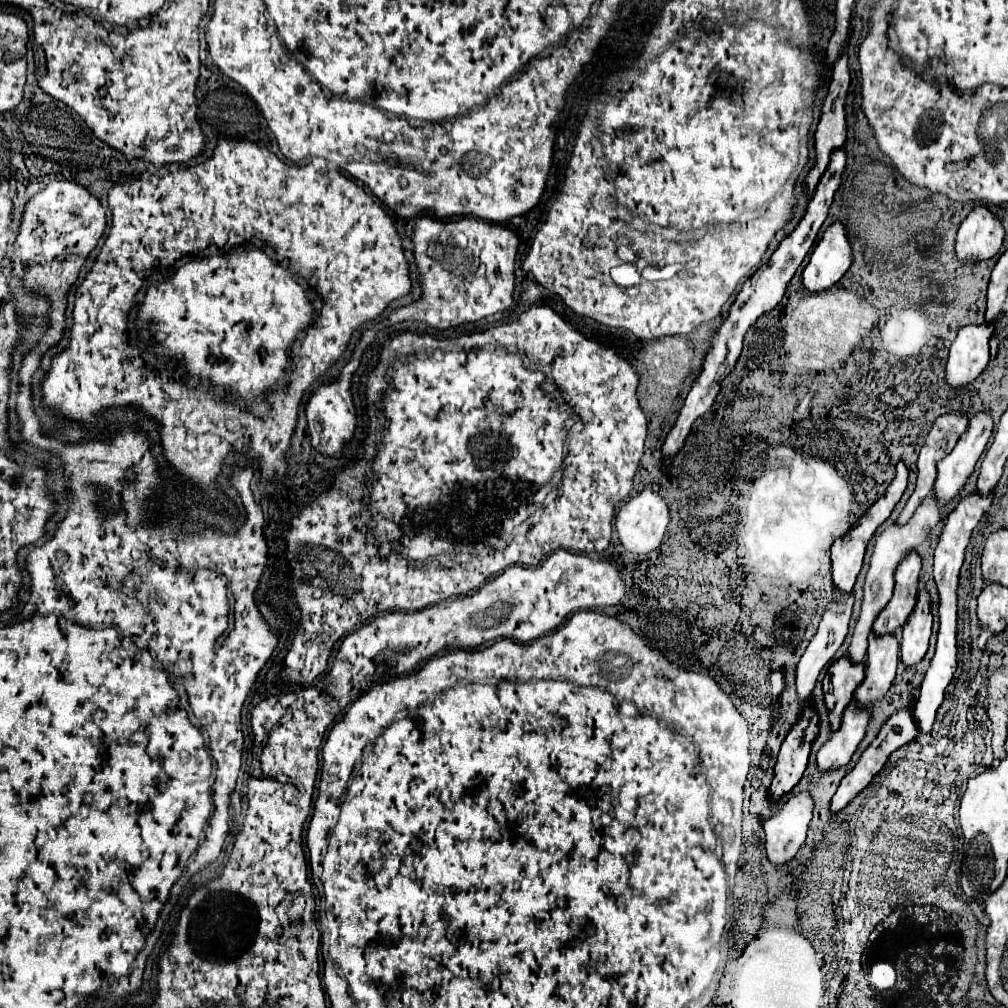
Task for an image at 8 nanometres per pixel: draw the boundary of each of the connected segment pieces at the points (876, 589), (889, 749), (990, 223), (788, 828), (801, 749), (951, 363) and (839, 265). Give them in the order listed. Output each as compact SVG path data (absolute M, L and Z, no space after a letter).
M929 494L921 506L917 508L917 512L913 514L913 518L905 524L905 526L887 526L879 536L877 536L877 542L875 542L875 548L873 548L873 556L871 556L871 566L869 566L869 572L867 572L867 578L865 578L865 596L863 596L863 604L861 604L861 612L859 612L859 618L857 618L857 624L855 624L855 630L853 630L853 636L851 636L851 644L849 644L849 650L847 650L847 658L857 662L857 664L863 664L865 662L865 654L867 654L867 638L871 634L871 628L873 628L873 622L875 618L879 616L879 612L883 610L883 606L887 606L887 602L891 600L891 594L893 594L893 588L895 588L895 570L899 566L899 560L903 560L911 550L915 550L929 534L929 530L939 522L939 510L937 510L937 504L935 504L935 498L933 494Z
M897 712L897 714L893 714L893 716L887 720L887 724L881 728L881 732L877 734L877 738L871 742L871 746L861 754L861 760L857 762L857 766L841 780L837 792L835 792L833 800L831 800L831 808L829 808L829 810L831 810L833 814L841 812L865 786L869 786L869 782L871 782L871 780L877 776L877 772L885 766L885 762L889 760L889 756L891 756L897 748L901 748L901 746L905 746L907 742L911 742L915 736L917 736L917 726L915 726L915 720L911 718L911 712Z
M973 208L961 222L955 238L955 254L963 264L993 258L1003 244L1001 222L987 208Z
M807 792L791 796L783 810L763 822L765 850L773 866L783 866L795 858L805 842L807 826L811 822L813 800Z
M807 702L805 712L799 716L797 724L787 734L787 738L781 746L781 752L777 756L775 776L773 776L773 782L771 782L769 792L767 792L773 802L777 802L785 794L789 794L791 788L803 776L803 772L807 768L811 742L815 740L815 736L819 732L817 720L819 720L819 716L815 714L815 710Z
M965 326L959 330L955 342L949 348L947 374L945 384L951 392L959 392L967 384L971 384L989 362L989 338L993 334L993 326Z
M841 222L831 224L817 248L811 254L809 264L803 270L803 288L809 292L823 292L831 288L835 282L851 266L851 246L847 242L847 232Z

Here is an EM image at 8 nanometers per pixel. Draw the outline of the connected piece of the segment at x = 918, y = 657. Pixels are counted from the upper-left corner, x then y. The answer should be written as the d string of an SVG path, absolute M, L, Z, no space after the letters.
M921 590L917 598L917 606L909 616L907 624L903 626L903 636L901 636L901 662L907 668L917 666L925 658L929 650L931 626L933 626L931 598L925 590Z

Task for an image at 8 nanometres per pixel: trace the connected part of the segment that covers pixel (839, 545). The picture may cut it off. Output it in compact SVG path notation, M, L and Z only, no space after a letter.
M899 464L897 466L897 474L895 474L891 486L887 488L887 494L883 494L843 538L837 538L833 542L833 546L831 546L831 562L833 562L833 586L837 590L843 590L845 594L853 592L855 578L857 578L861 566L863 566L863 556L865 556L865 550L867 550L867 542L871 540L875 530L889 518L889 514L895 508L895 504L901 500L905 488L907 488L907 474L909 474L909 470L905 468L905 464Z

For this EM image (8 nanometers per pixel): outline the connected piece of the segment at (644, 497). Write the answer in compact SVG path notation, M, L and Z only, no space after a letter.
M651 490L639 492L617 514L617 532L621 544L631 554L649 554L661 546L669 524L665 502Z

